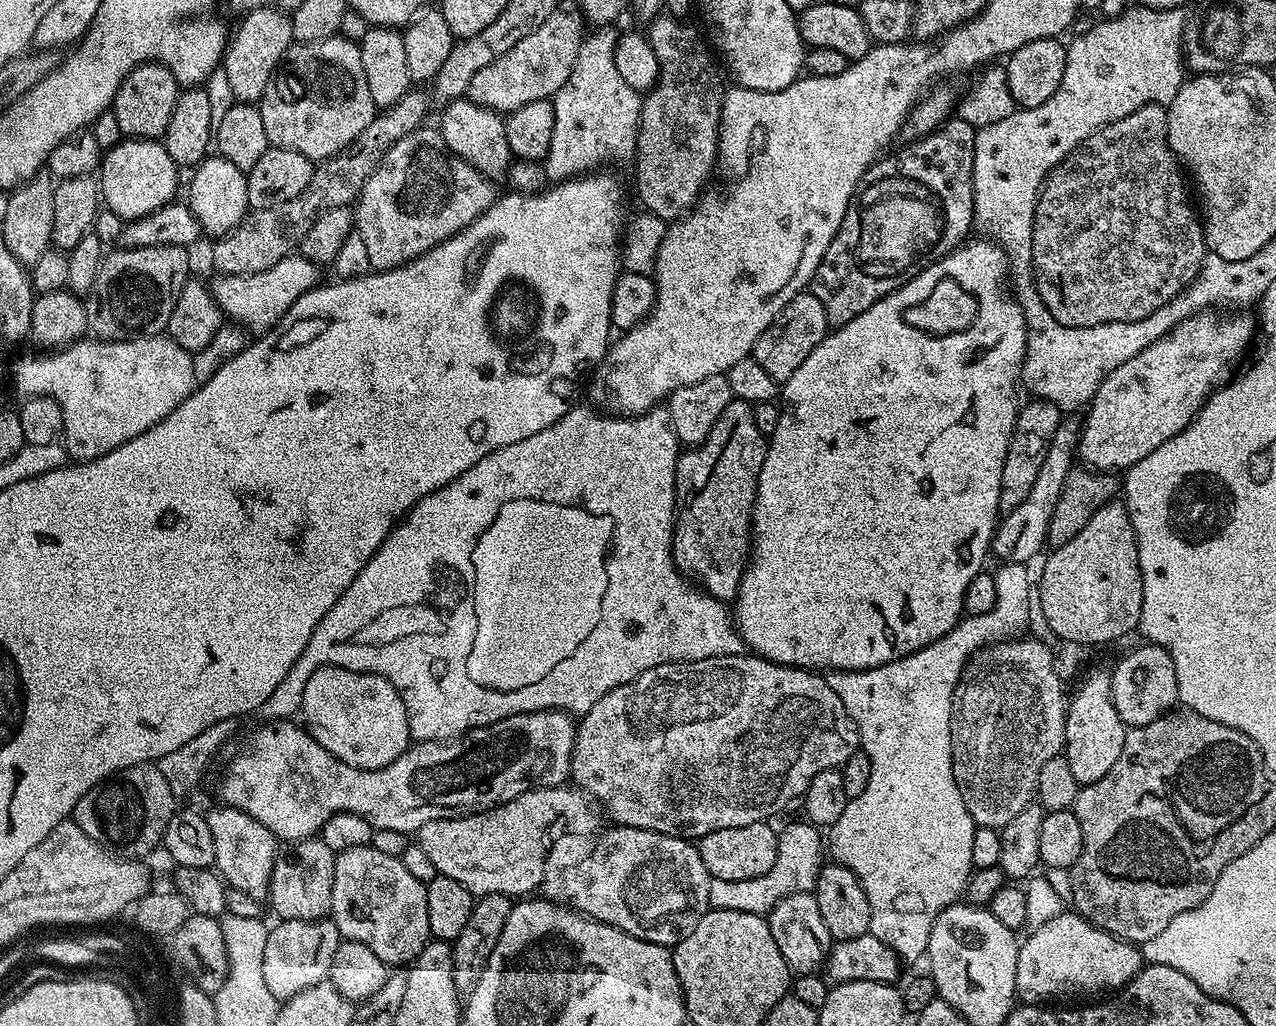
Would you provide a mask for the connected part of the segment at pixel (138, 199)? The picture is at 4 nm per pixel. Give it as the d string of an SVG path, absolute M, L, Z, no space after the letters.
M139 138L121 139L121 144L116 144L112 149L103 153L98 165L98 188L102 193L102 200L108 203L108 208L116 216L121 216L121 221L127 222L141 219L156 212L162 206L173 203L176 192L176 172L178 165L172 161L170 154L159 139L141 140Z

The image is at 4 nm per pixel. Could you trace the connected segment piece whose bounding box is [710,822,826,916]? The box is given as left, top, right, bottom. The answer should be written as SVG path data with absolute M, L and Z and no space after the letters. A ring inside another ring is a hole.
M811 822L792 824L778 835L778 858L765 876L749 880L713 880L710 882L710 905L722 910L742 910L764 916L782 898L799 892L812 892L826 860L826 844L820 841L821 829Z

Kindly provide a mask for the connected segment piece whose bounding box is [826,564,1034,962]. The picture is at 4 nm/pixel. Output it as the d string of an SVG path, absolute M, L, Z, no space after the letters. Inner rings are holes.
M1000 564L995 569L994 575L996 585L998 586L998 602L994 602L994 610L990 614L974 614L973 616L964 616L955 624L938 642L927 644L922 650L918 650L909 656L903 656L897 660L886 662L877 668L862 670L861 672L828 672L826 679L830 690L842 698L842 706L846 714L852 720L852 725L856 727L856 733L860 735L860 748L870 758L872 773L870 774L870 786L862 790L858 798L848 801L846 810L842 810L842 818L830 826L832 832L832 844L830 840L830 856L833 861L850 870L858 878L862 890L866 890L866 898L870 902L870 926L868 931L878 942L890 946L901 961L916 960L925 955L930 942L930 930L942 910L946 910L950 905L957 903L965 895L968 886L968 877L972 875L972 859L970 858L970 849L974 847L974 834L977 825L972 820L971 814L966 810L966 802L962 802L962 794L956 785L954 770L952 769L952 695L956 689L956 683L960 680L960 675L964 673L964 667L968 661L976 655L982 648L990 644L999 644L1001 640L1019 637L1028 628L1028 619L1034 616L1034 580L1028 577L1028 568L1022 564Z

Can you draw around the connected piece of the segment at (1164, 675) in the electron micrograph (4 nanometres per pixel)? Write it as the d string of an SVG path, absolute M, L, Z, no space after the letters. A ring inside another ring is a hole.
M1144 642L1141 645L1141 648L1126 653L1117 662L1116 668L1111 669L1114 710L1118 710L1118 718L1122 718L1128 728L1154 722L1154 718L1173 711L1180 698L1178 674L1174 674L1174 658L1170 658L1168 651L1157 644Z

